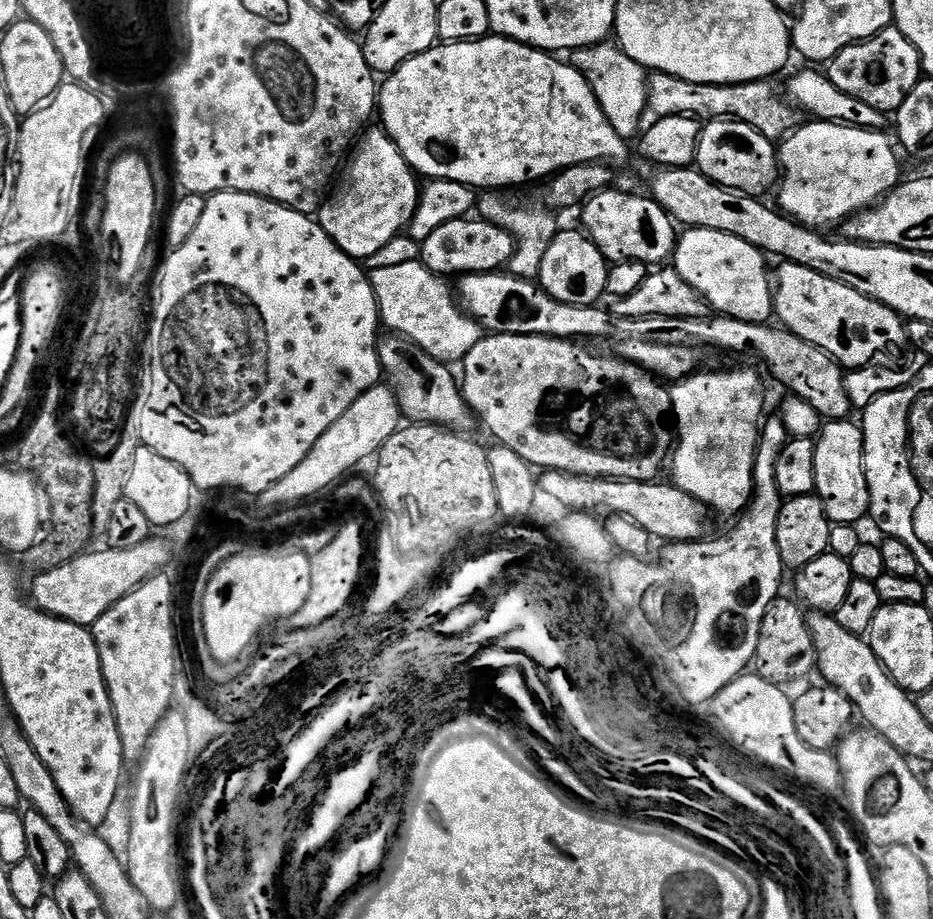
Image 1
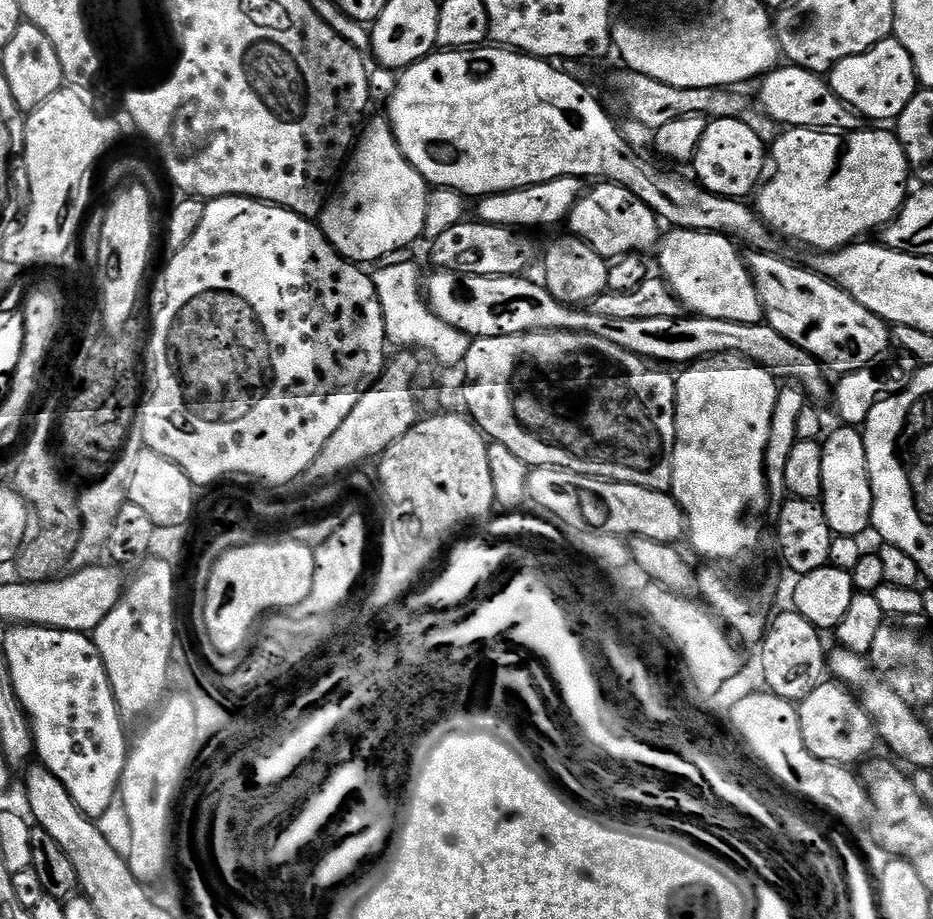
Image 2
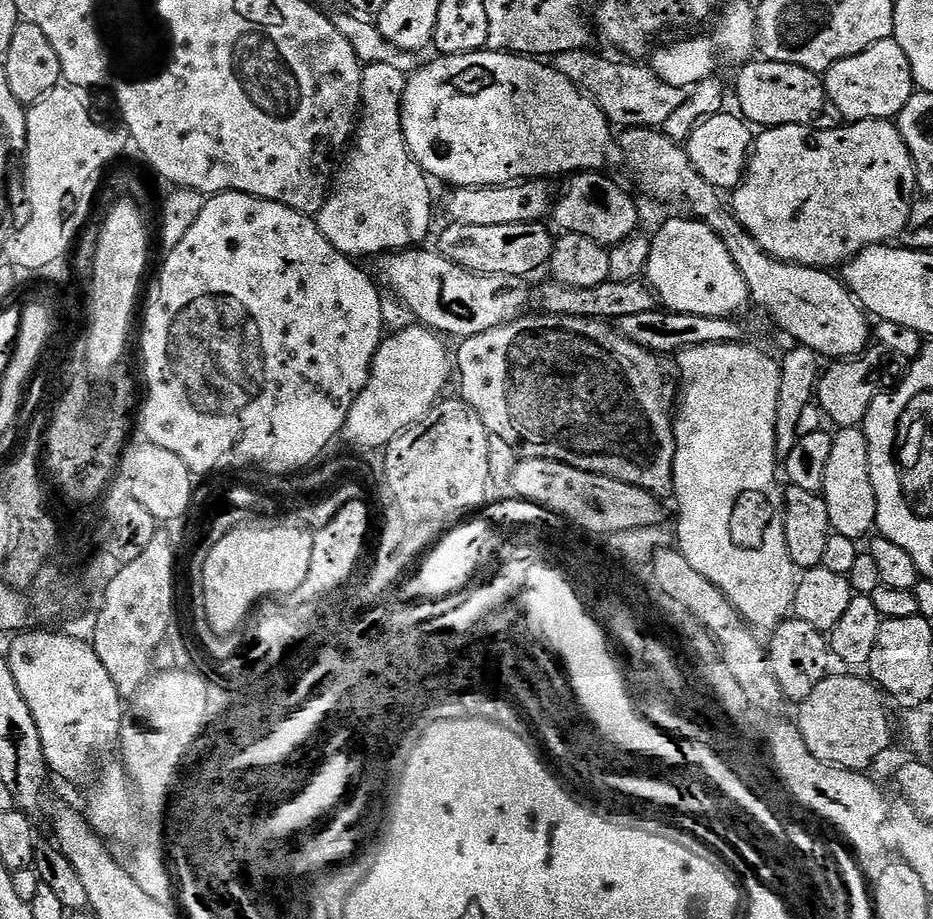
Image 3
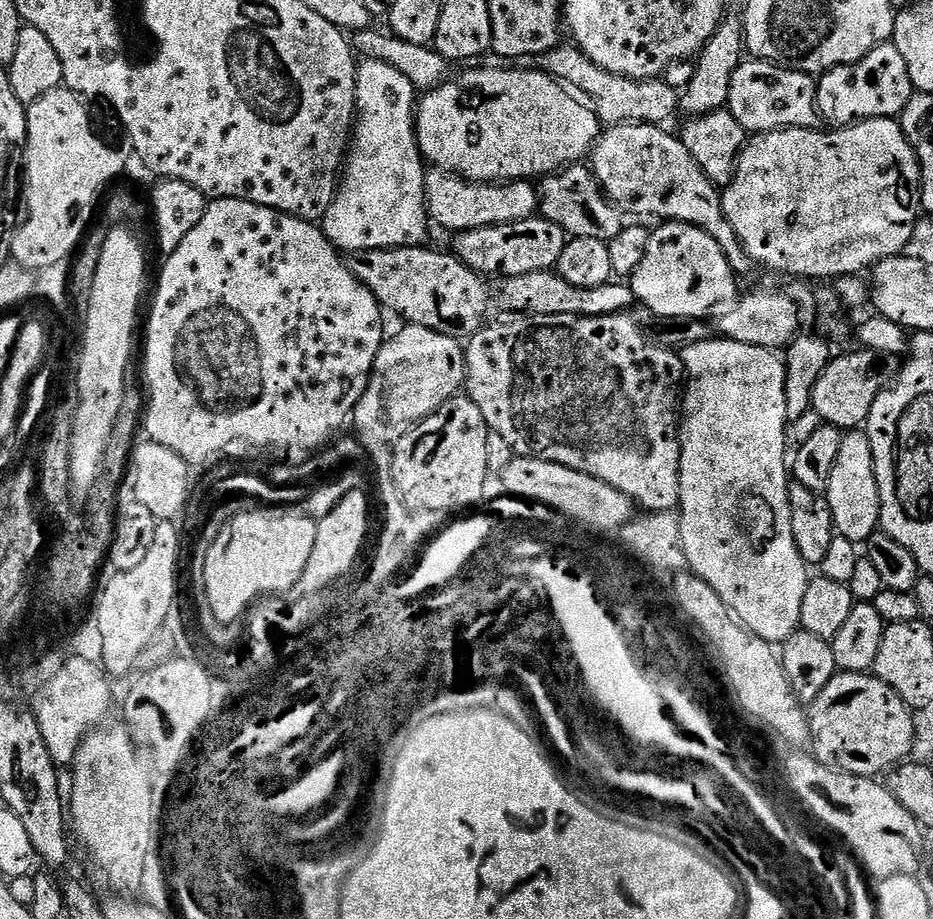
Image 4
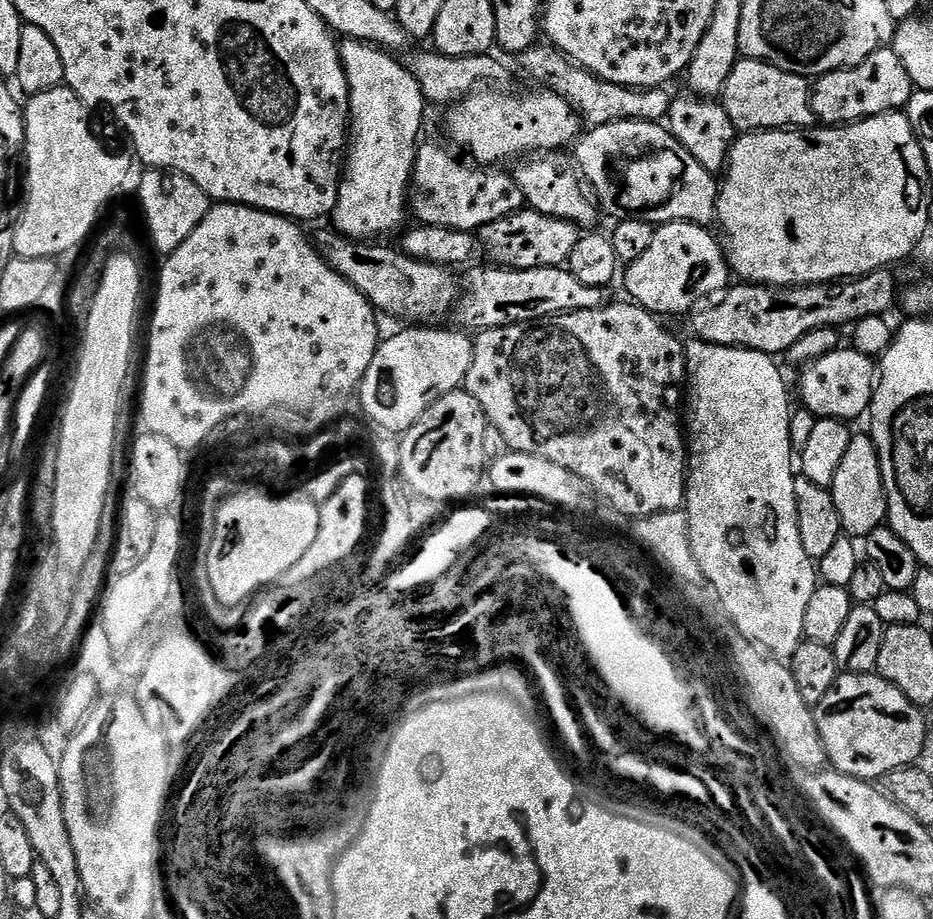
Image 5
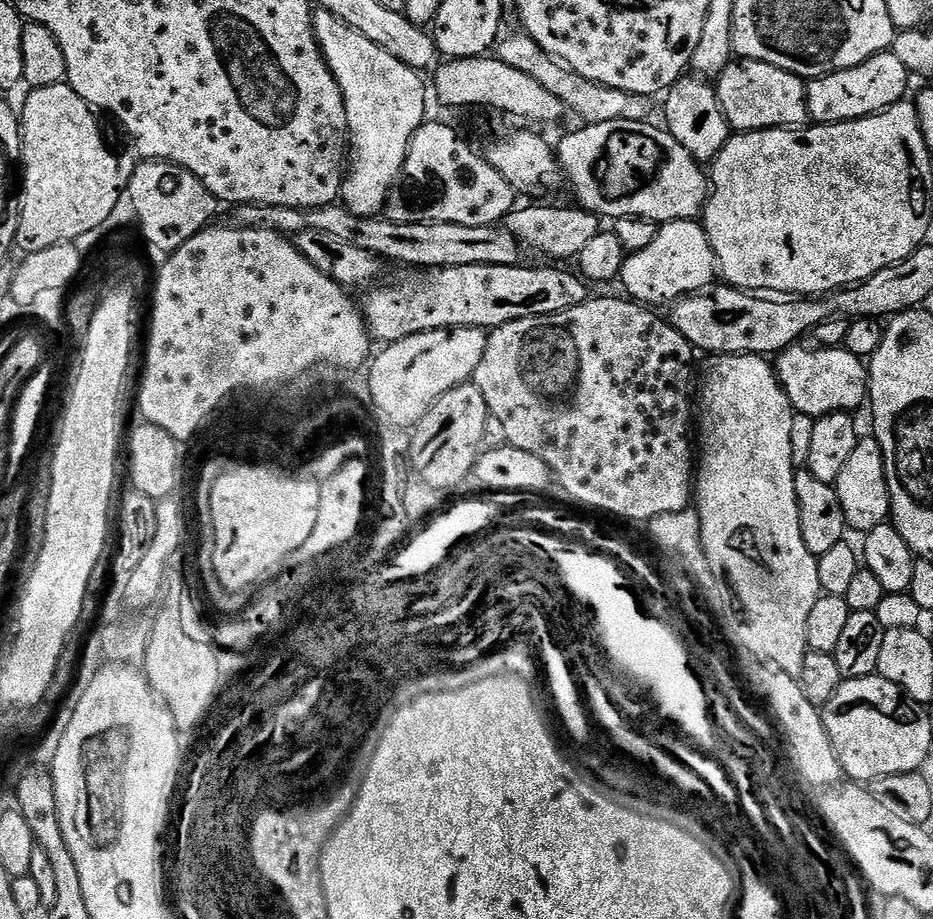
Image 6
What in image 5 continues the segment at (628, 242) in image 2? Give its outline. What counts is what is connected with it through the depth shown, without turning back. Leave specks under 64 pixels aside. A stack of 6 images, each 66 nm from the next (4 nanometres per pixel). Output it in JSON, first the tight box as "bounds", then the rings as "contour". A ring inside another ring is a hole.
{"bounds":[514,151,597,230],"contour":[[[555,151],[537,155],[535,158],[521,159],[516,166],[514,175],[524,195],[525,205],[531,211],[569,220],[571,224],[576,224],[582,230],[592,230],[597,227],[597,205],[586,191],[581,177],[574,171],[573,161],[569,157],[567,160],[564,154]]]}

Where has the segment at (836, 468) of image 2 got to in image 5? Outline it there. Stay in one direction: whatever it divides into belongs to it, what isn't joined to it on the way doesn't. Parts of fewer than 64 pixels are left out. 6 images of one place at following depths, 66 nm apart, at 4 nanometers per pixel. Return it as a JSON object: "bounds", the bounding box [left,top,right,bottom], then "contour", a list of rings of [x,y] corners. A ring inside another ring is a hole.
{"bounds":[830,435,888,538],"contour":[[[853,435],[850,446],[842,457],[842,463],[838,466],[838,474],[834,474],[830,491],[834,498],[834,506],[838,506],[840,527],[847,535],[863,538],[887,521],[888,499],[884,493],[882,466],[871,435]]]}

